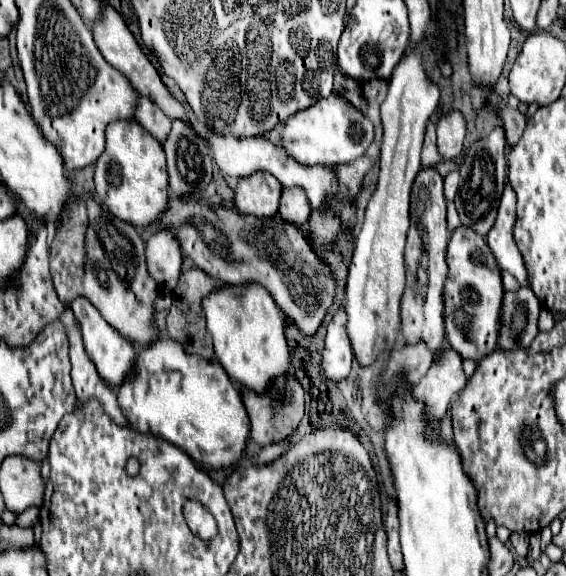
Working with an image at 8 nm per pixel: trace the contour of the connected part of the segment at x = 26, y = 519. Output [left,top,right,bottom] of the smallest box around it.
[17,507,40,529]

